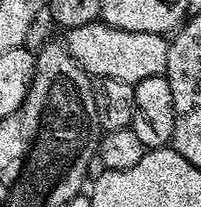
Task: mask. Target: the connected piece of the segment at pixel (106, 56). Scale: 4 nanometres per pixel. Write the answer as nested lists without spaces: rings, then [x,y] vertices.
[[[98,20],[86,27],[67,30],[68,53],[93,78],[122,79],[135,86],[137,81],[158,77],[168,72],[168,42],[163,33],[122,31]]]

